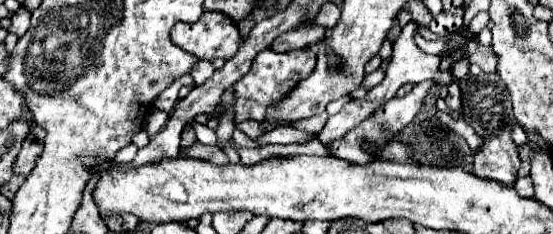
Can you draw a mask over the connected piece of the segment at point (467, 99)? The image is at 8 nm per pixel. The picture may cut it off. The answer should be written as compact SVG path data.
M466 75L458 81L462 91L462 117L468 125L476 129L478 135L484 137L482 149L474 155L474 173L476 177L498 181L498 183L512 183L516 179L516 171L520 167L518 147L512 139L512 129L516 127L516 119L512 115L512 101L508 99L508 89L500 83L500 75Z

